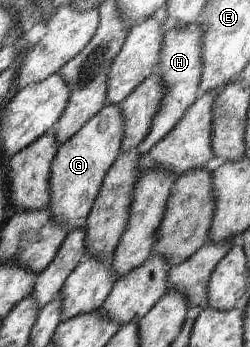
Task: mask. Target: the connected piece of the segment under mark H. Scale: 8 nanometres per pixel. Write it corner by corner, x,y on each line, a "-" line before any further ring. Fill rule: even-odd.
198,23
189,25
185,30
174,27
162,34
159,62
157,62
155,74
165,84
165,96
161,100
157,114
153,116
153,122
151,122
147,136
137,147
141,156
149,152
157,142
163,140
177,126
177,122
185,116
185,112
191,108
193,102
197,100
197,90
203,70
203,61
201,60
203,54
201,52
203,52
203,32
201,32

